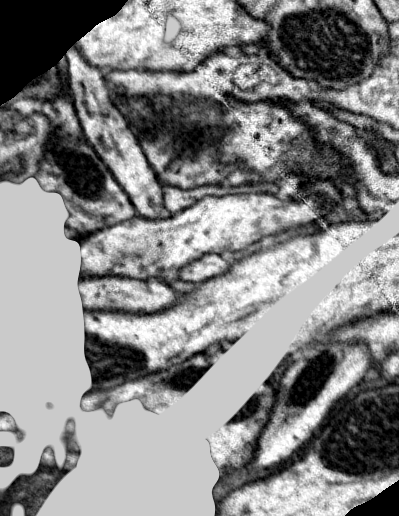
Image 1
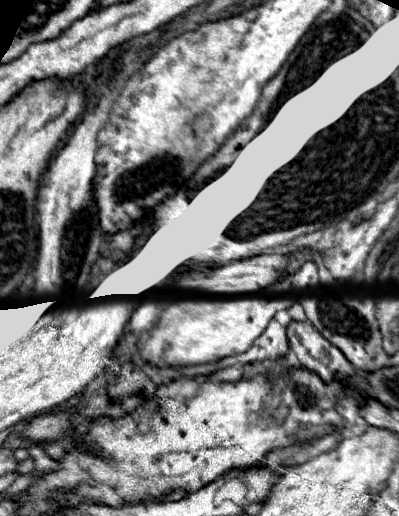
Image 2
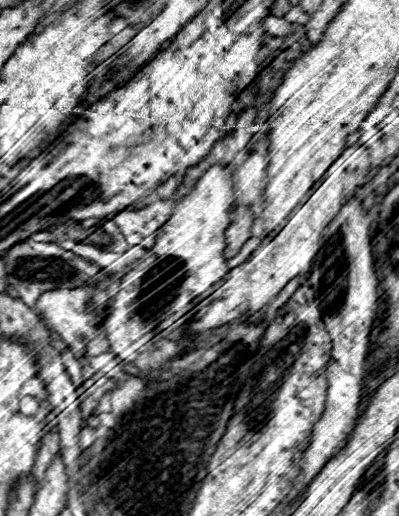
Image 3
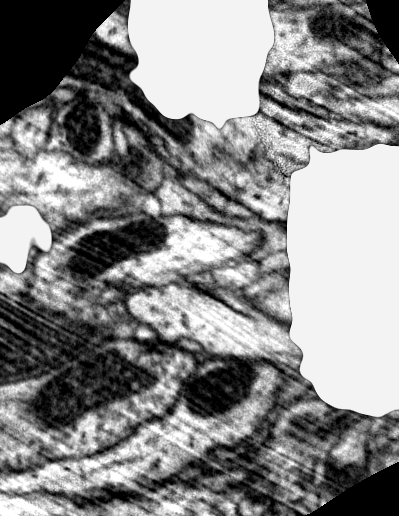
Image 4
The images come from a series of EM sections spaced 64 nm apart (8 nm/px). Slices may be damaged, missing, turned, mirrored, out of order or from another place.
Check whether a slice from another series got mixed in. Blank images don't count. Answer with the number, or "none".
none

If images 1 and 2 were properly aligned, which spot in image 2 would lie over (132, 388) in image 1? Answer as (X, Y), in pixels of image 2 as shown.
(180, 161)

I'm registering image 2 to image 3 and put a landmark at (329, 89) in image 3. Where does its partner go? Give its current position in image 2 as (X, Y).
(40, 368)

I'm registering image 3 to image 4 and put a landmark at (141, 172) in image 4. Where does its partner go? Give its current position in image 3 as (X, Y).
(103, 247)

